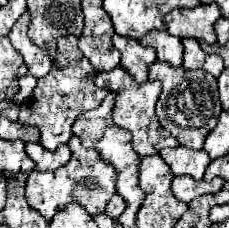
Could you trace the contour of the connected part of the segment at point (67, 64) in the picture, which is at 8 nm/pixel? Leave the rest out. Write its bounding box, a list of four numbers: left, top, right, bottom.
[19,36,107,150]

